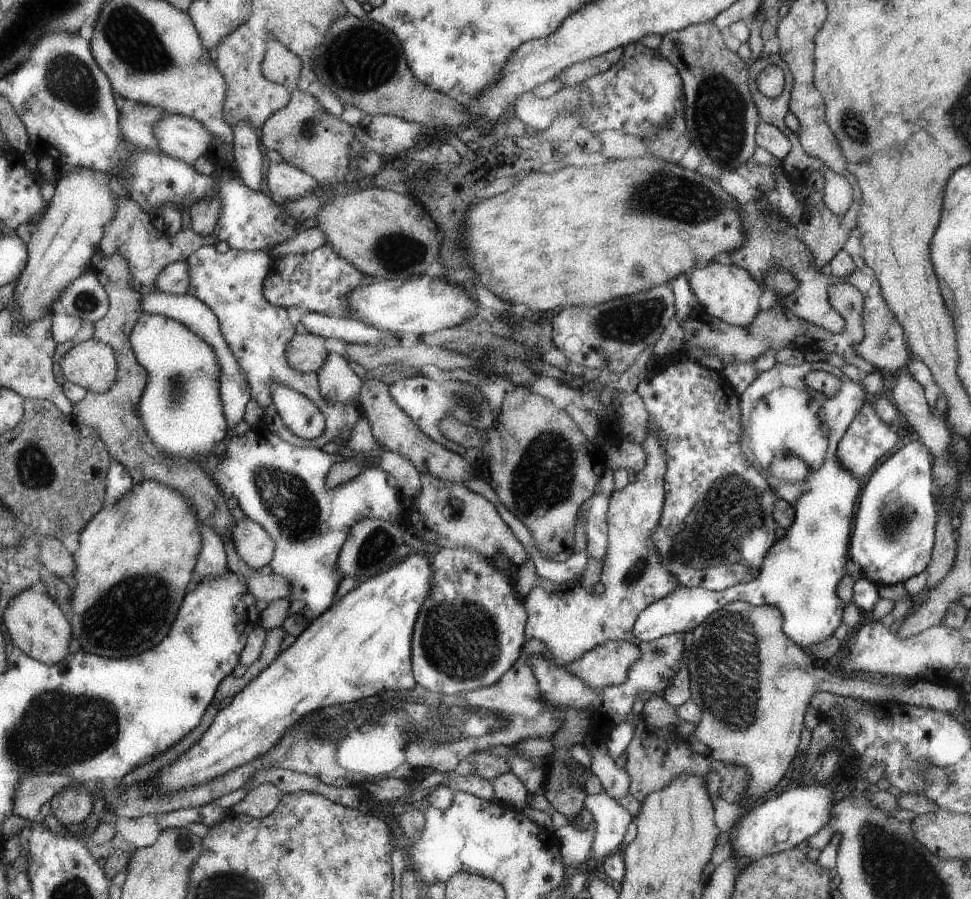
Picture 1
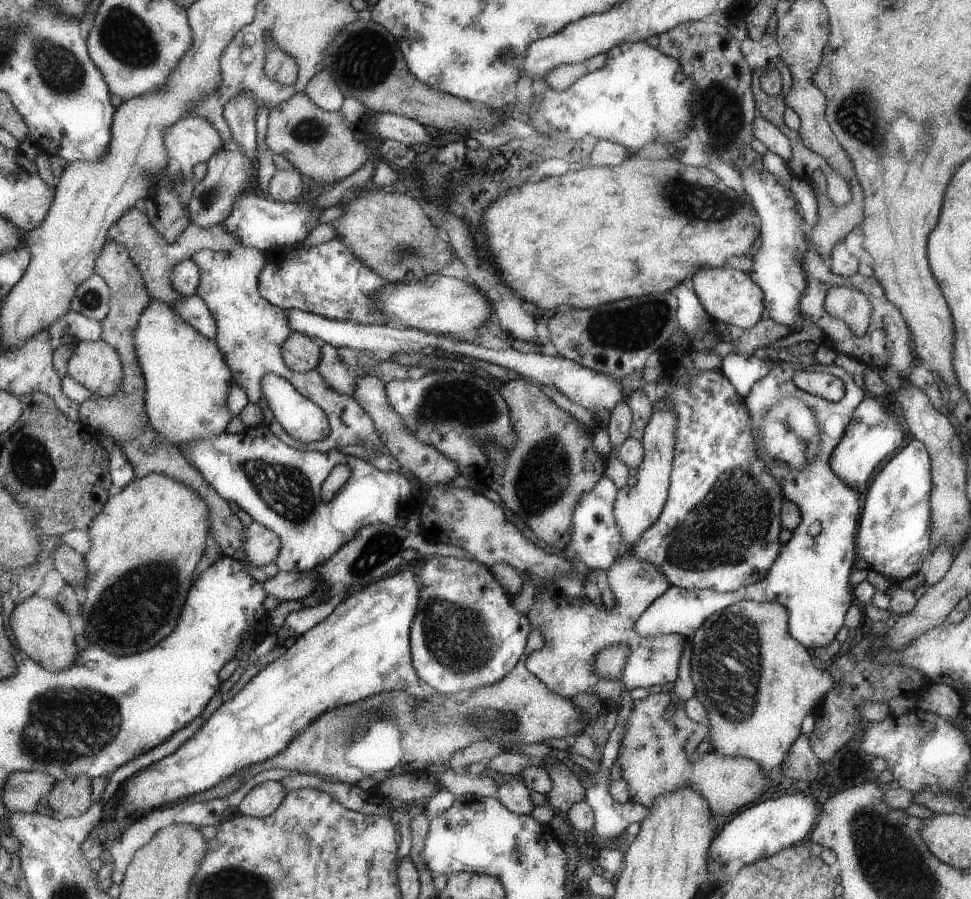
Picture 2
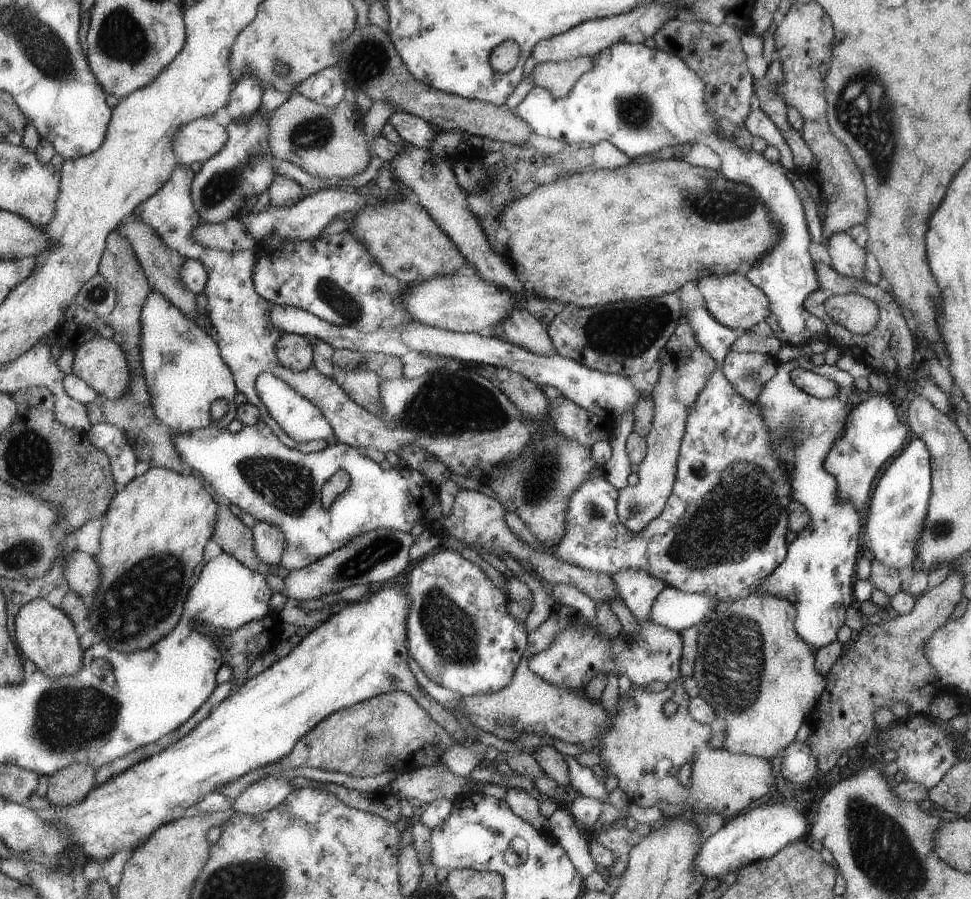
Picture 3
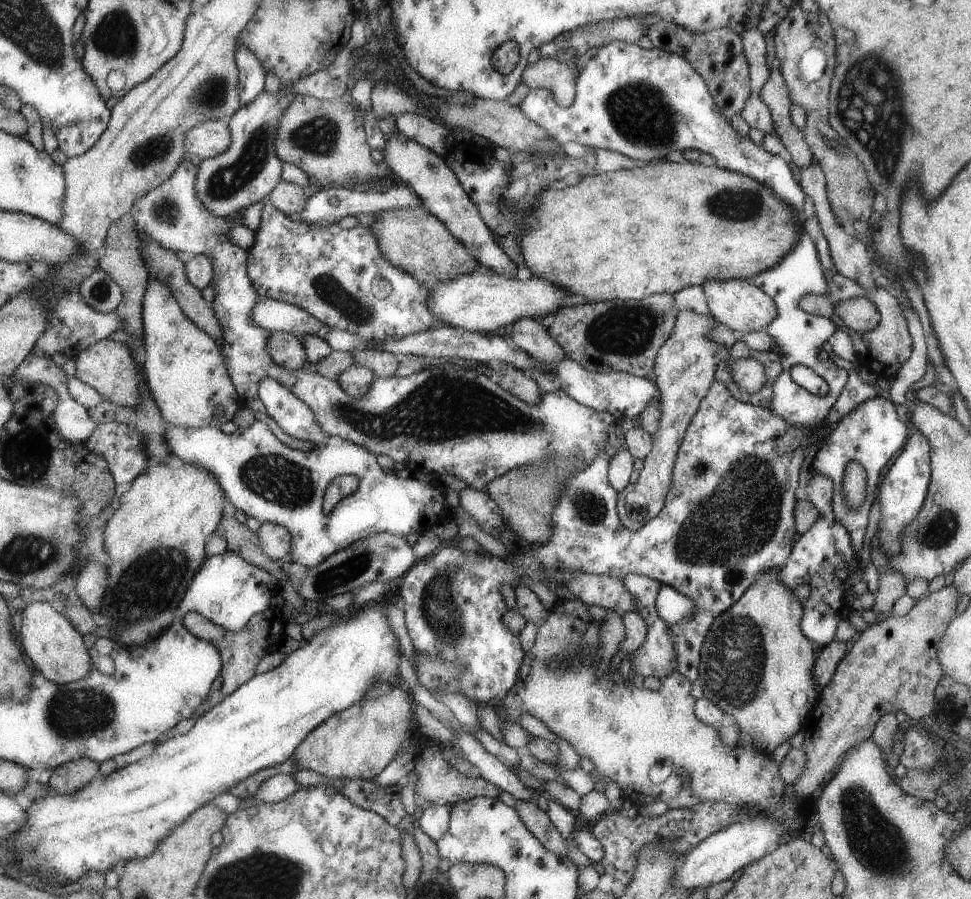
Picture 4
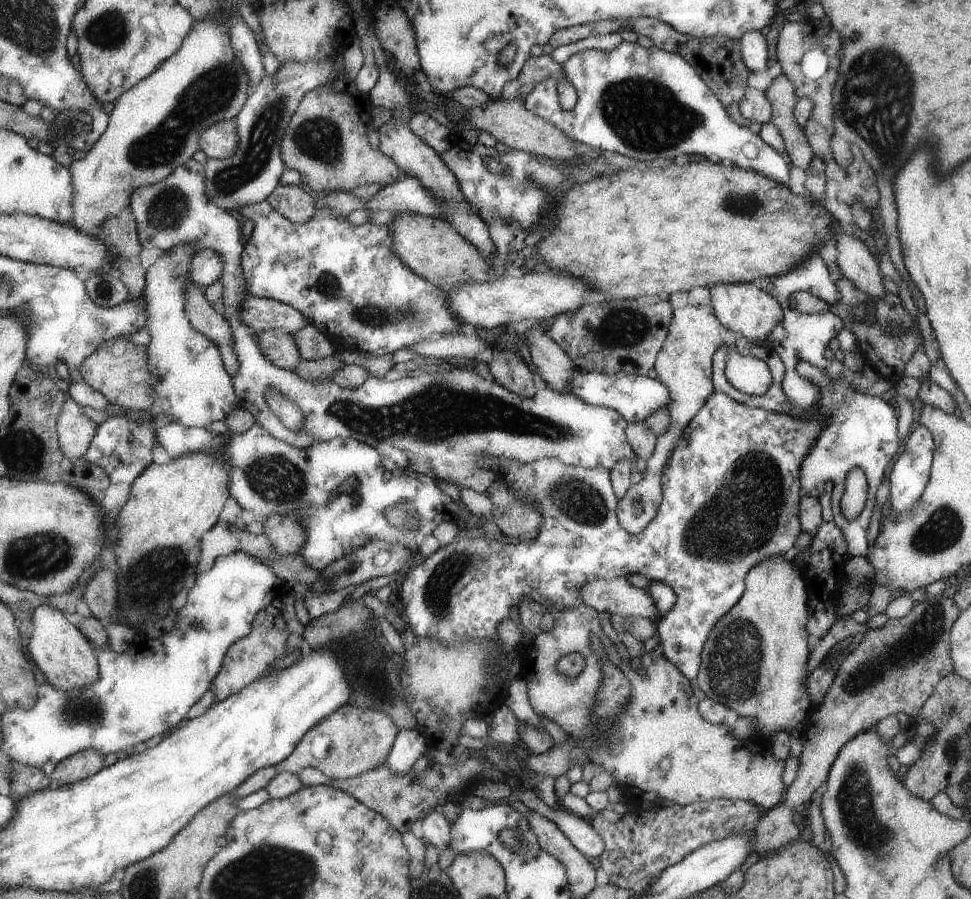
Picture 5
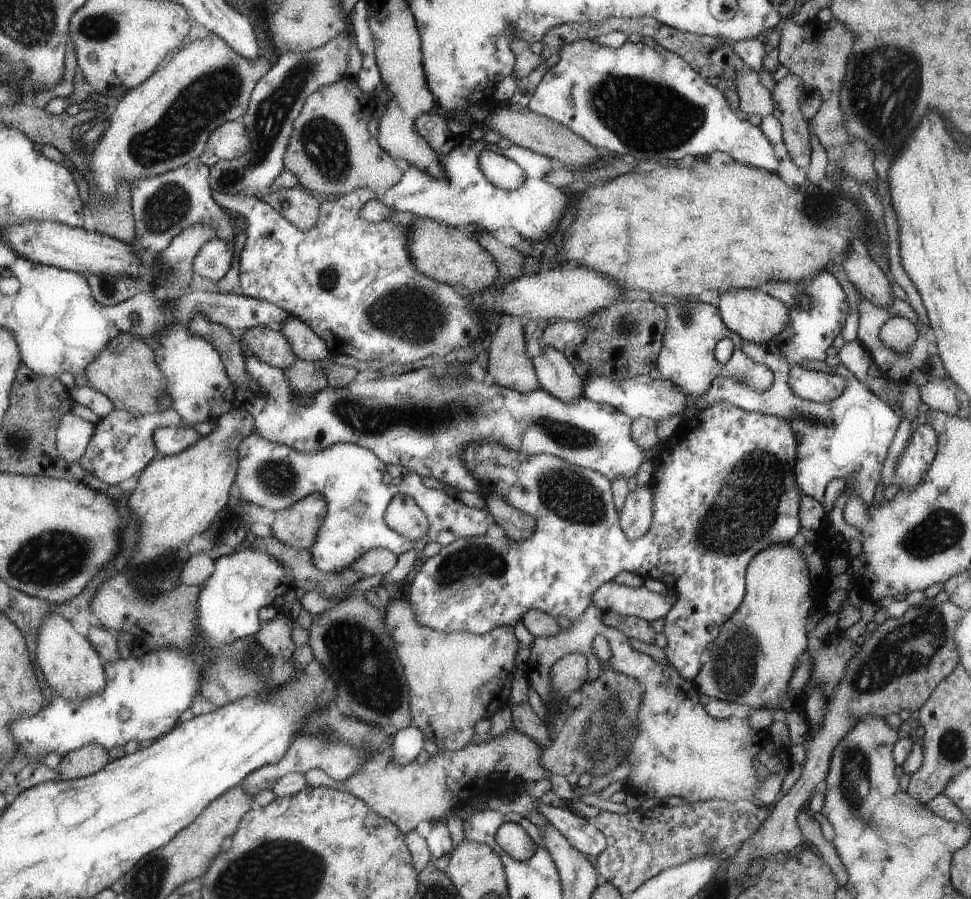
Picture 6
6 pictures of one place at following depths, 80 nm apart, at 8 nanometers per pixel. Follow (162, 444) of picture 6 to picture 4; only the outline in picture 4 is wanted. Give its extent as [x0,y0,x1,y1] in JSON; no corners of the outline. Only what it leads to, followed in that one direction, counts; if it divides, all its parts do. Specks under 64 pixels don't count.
[167,419,454,571]

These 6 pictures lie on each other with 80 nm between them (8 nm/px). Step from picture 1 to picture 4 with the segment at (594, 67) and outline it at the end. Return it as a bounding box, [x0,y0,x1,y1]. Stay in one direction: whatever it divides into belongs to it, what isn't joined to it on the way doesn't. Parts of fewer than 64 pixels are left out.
[520,57,577,107]

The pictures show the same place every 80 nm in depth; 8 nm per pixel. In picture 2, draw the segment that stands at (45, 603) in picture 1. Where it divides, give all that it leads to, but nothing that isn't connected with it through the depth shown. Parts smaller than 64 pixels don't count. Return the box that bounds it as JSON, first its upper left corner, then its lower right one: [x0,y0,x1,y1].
[12,594,81,672]

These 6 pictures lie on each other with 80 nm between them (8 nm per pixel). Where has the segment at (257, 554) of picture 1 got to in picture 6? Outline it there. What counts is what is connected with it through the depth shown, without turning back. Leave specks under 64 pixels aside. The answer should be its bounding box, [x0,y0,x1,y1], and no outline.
[271,493,326,549]

